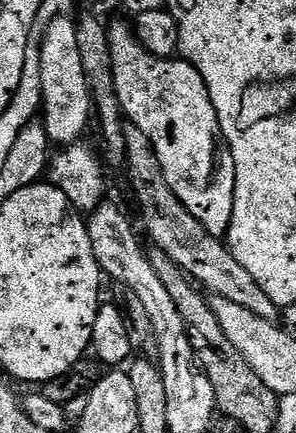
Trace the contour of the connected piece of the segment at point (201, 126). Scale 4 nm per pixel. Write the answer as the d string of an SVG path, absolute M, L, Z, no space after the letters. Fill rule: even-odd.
M111 24L109 26L109 35L111 63L114 69L113 86L116 89L116 95L119 98L123 114L131 124L142 128L144 133L151 139L151 143L154 145L154 150L158 154L159 165L162 168L161 173L166 180L166 185L174 192L175 196L178 197L180 203L182 203L191 215L198 219L199 223L202 224L214 237L221 239L225 238L230 232L230 224L234 218L234 159L230 154L229 148L224 144L224 138L218 127L218 116L216 115L214 104L210 98L210 92L204 83L204 79L200 75L200 71L195 65L190 64L189 61L181 59L175 59L175 61L157 61L157 59L154 58L140 42L134 41L134 33L126 25Z

